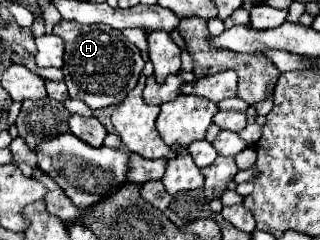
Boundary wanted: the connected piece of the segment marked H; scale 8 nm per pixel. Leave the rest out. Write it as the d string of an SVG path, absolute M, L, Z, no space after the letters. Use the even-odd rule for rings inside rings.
M61 20L53 34L63 38L65 42L65 84L69 88L69 96L83 100L91 110L103 106L117 106L125 100L129 90L135 88L141 70L143 58L137 46L133 46L119 30L109 26L83 26L77 22Z

